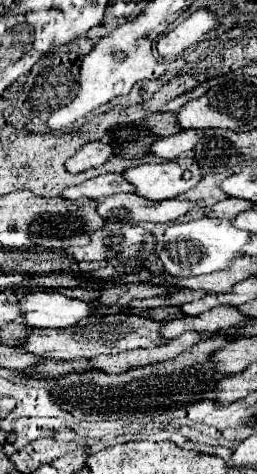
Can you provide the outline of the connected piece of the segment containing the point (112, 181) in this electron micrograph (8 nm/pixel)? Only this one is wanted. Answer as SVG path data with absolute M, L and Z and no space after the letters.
M107 173L107 175L99 175L95 179L89 179L81 185L69 187L61 193L61 197L65 199L81 199L81 197L89 197L95 201L103 201L105 197L117 195L117 193L133 193L133 187L129 183L125 183L125 177L121 177L121 173Z

